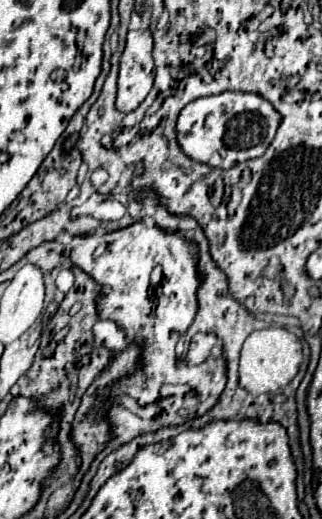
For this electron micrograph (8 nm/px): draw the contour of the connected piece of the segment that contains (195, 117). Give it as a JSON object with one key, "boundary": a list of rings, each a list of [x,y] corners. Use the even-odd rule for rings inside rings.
{"boundary":[[[225,91],[219,95],[199,97],[199,99],[191,101],[189,105],[185,105],[185,109],[181,109],[181,113],[177,117],[177,125],[175,125],[177,143],[181,145],[183,153],[197,163],[207,163],[209,167],[217,167],[217,169],[231,169],[235,163],[263,155],[265,149],[269,147],[277,127],[279,127],[279,115],[271,107],[269,101],[265,101],[263,97],[259,97],[255,93],[235,93],[235,91]]]}

